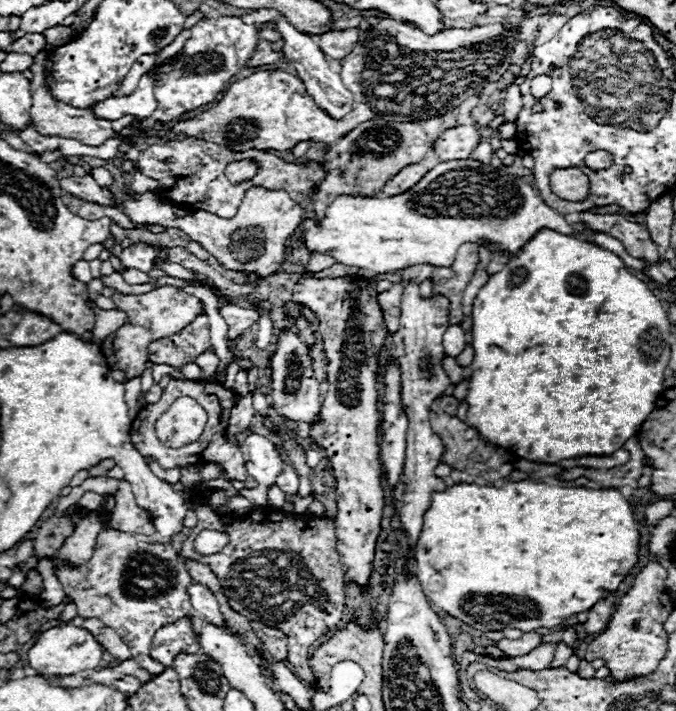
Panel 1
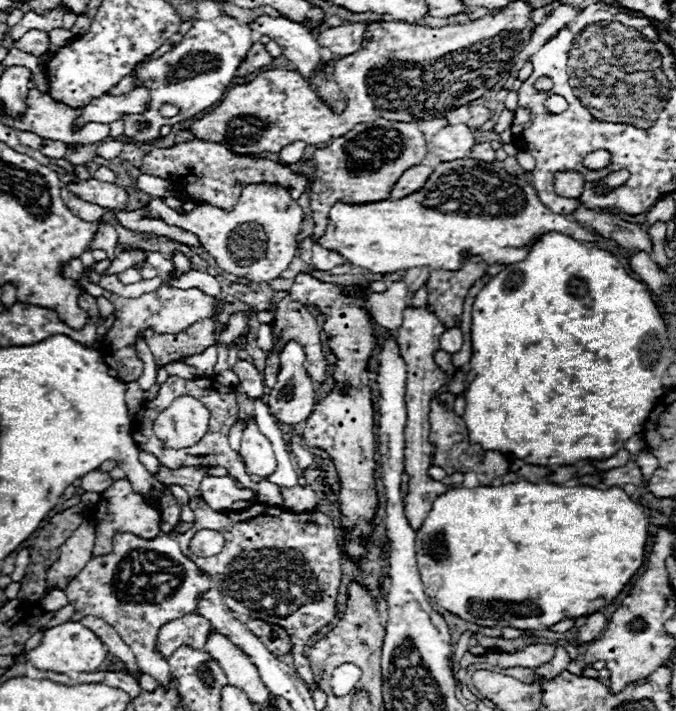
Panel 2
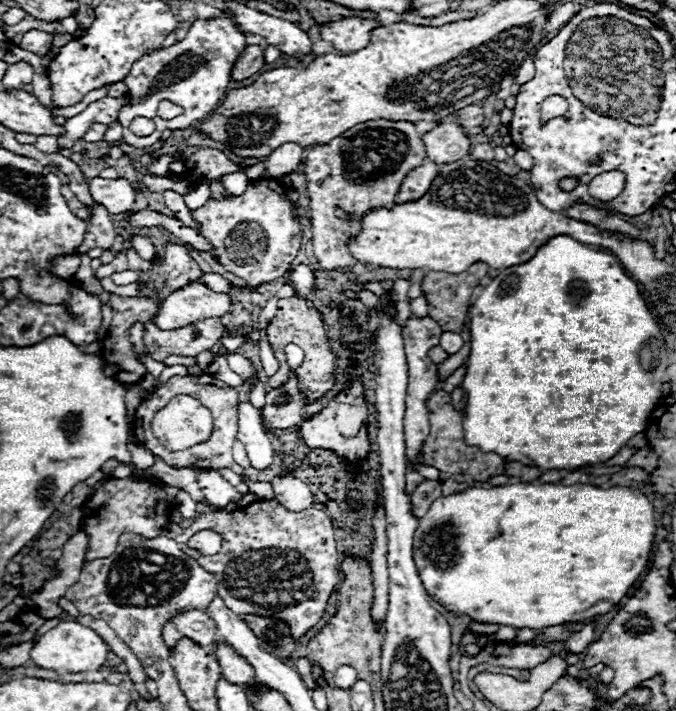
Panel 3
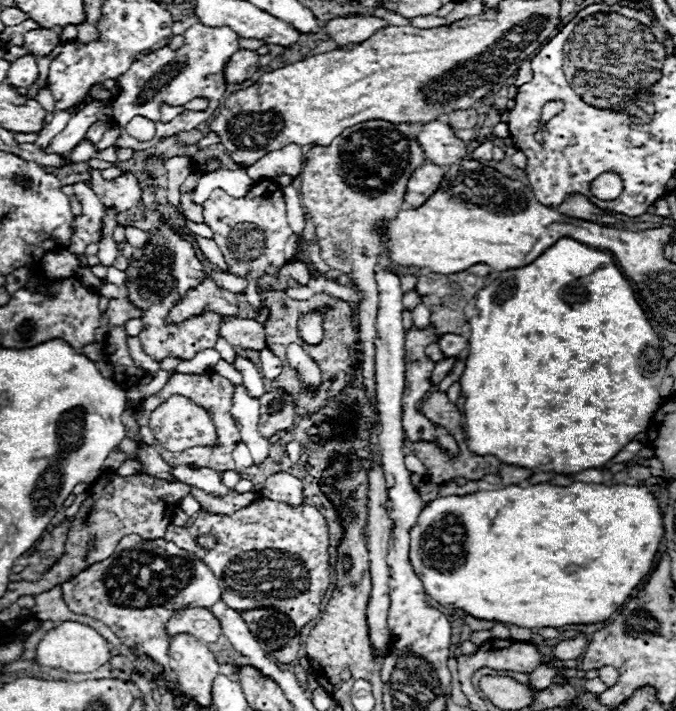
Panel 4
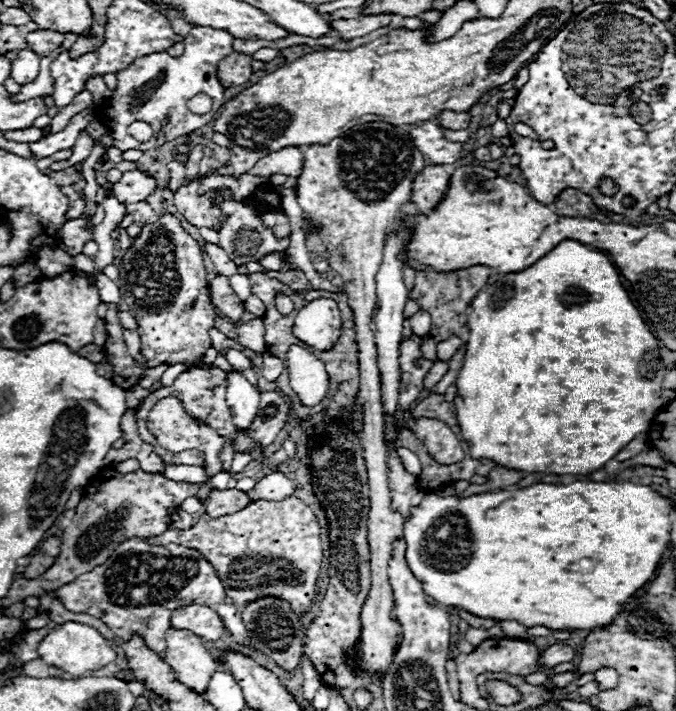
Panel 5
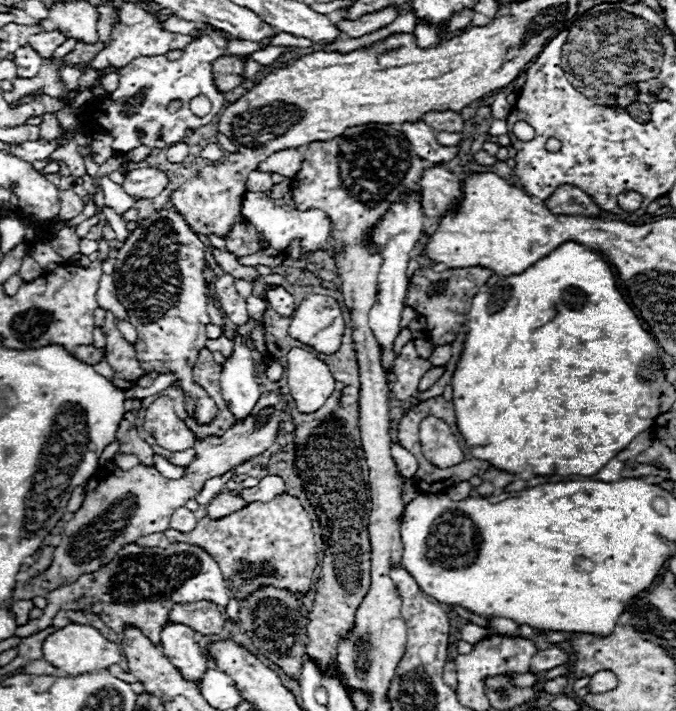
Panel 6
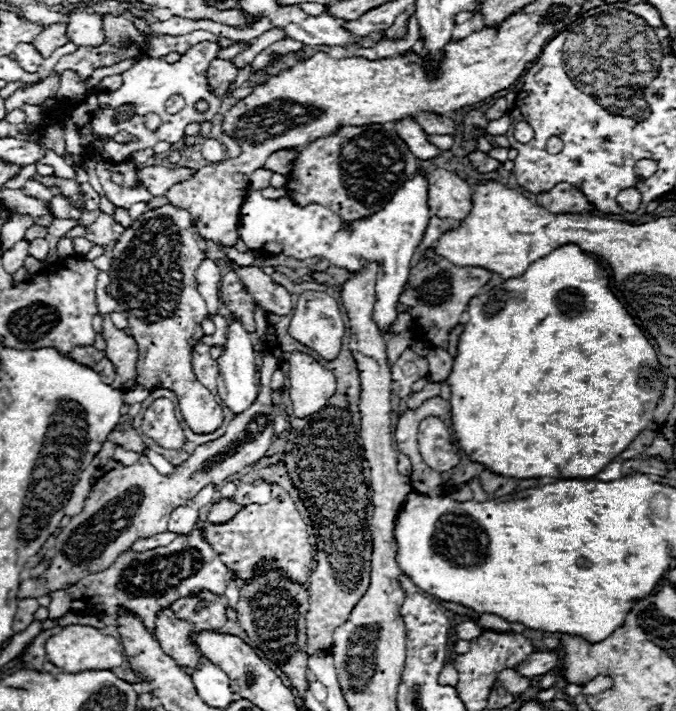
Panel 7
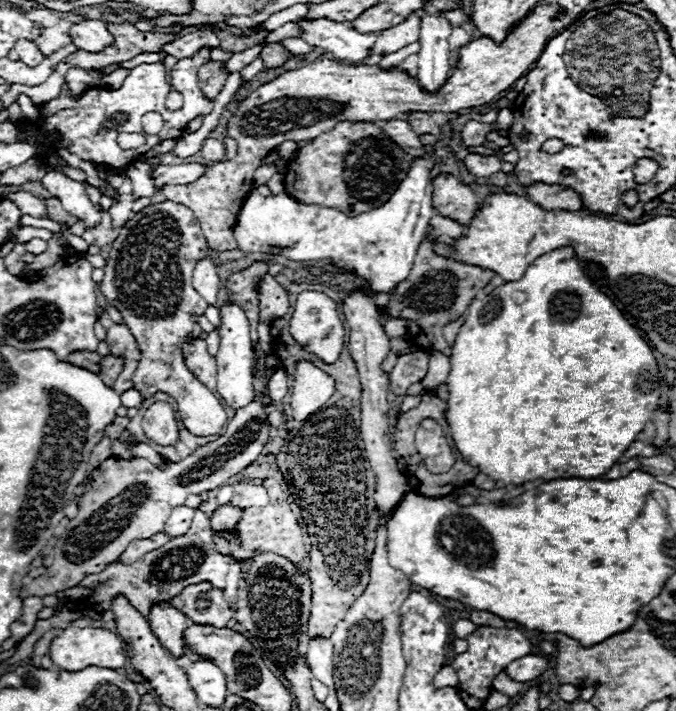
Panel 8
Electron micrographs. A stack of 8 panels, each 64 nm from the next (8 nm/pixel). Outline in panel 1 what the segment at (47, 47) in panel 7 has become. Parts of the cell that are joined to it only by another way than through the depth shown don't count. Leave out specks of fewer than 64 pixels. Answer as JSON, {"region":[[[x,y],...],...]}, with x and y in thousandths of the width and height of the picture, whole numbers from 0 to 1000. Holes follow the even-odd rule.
{"region":[[[38,48],[38,51],[27,53],[27,56],[21,56],[15,68],[18,68],[21,73],[50,79],[50,76],[62,73],[62,70],[68,68],[68,62],[71,62],[71,59],[68,59],[68,51],[65,51],[65,48]]]}

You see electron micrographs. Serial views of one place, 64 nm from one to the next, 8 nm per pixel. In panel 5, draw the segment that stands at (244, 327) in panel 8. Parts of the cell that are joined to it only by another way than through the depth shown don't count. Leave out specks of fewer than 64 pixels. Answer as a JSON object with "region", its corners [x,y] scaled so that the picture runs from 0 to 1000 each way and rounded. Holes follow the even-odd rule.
{"region":[[[343,518],[334,529],[334,565],[340,565],[346,596],[358,605],[367,605],[382,579],[385,549],[370,540],[364,529],[349,518]]]}

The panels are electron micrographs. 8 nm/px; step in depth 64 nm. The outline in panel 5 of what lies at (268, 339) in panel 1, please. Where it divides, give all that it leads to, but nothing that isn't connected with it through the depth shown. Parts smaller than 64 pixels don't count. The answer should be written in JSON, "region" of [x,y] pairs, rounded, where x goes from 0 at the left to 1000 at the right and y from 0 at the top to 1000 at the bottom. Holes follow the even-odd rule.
{"region":[[[399,495],[388,498],[388,529],[399,537],[405,537],[420,523],[420,509],[414,504],[405,504]]]}

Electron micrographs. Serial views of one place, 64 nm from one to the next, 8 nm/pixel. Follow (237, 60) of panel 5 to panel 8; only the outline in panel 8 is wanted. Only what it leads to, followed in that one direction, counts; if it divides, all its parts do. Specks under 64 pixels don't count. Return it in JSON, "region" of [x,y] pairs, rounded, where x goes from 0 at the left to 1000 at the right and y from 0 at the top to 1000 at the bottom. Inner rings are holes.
{"region":[[[308,87],[305,93],[299,93],[299,98],[293,98],[293,115],[296,115],[296,127],[305,138],[320,138],[322,129],[328,127],[337,104],[334,98],[328,98],[328,87]]]}

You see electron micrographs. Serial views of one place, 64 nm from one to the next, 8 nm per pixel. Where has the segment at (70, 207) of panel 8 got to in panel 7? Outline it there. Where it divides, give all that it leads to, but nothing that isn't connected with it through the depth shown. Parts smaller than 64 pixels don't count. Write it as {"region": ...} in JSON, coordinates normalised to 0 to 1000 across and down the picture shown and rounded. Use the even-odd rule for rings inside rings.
{"region":[[[80,248],[80,262],[89,267],[89,273],[92,276],[98,276],[98,278],[104,278],[104,284],[109,284],[118,295],[124,293],[124,278],[118,276],[118,270],[112,270],[109,267],[109,253],[95,253],[95,250],[86,250],[86,248]]]}

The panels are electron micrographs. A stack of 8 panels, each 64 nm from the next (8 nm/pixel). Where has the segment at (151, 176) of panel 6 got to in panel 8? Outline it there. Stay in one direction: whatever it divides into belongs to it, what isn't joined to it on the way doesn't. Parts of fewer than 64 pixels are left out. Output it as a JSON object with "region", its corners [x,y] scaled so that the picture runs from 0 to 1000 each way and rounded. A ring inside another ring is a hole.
{"region":[[[290,228],[263,231],[263,233],[237,231],[228,239],[225,250],[228,250],[228,259],[234,264],[240,264],[243,259],[281,259],[281,256],[293,253],[302,242],[305,242],[305,233],[302,231],[290,231]]]}

